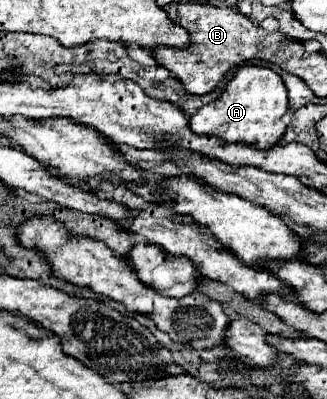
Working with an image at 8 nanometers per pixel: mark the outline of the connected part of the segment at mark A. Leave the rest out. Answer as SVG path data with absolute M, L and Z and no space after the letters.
M242 66L228 82L218 100L202 106L190 116L190 128L202 136L216 136L228 144L250 144L256 148L274 146L284 130L284 114L288 112L288 96L282 78L266 66Z

